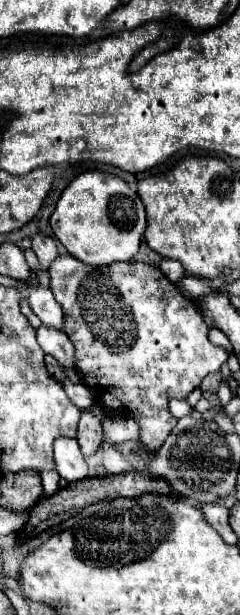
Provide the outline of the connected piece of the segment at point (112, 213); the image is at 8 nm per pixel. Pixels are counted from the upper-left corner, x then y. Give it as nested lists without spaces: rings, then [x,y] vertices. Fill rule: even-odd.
[[[88,171],[64,189],[50,217],[50,227],[72,257],[86,265],[102,267],[116,261],[130,261],[138,253],[146,231],[146,211],[142,199],[126,181],[110,173]]]

